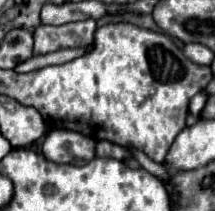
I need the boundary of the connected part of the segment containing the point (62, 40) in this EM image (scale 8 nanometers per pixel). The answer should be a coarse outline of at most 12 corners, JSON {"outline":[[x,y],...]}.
{"outline":[[94,20],[34,30],[34,54],[90,46]]}

